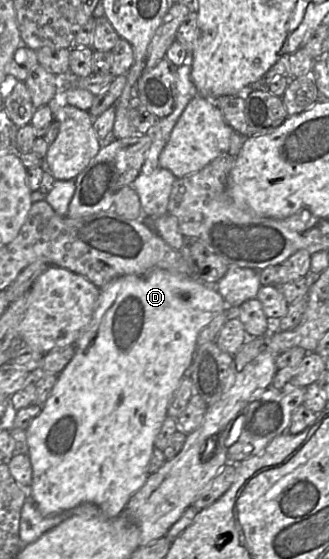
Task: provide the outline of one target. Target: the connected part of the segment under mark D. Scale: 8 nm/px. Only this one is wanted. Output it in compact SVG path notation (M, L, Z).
M160 268L152 269L142 275L122 276L100 289L93 318L74 344L76 345L75 355L58 375L57 383L42 407L42 411L26 430L28 455L33 470L32 484L27 491L43 516L55 516L84 503L96 505L108 518L116 518L124 513L130 498L145 484L149 476L148 465L155 447L155 438L168 416L167 408L175 390L181 379L188 374L193 363L198 335L227 307L227 303L217 292L215 284L205 284L187 275L173 274Z

